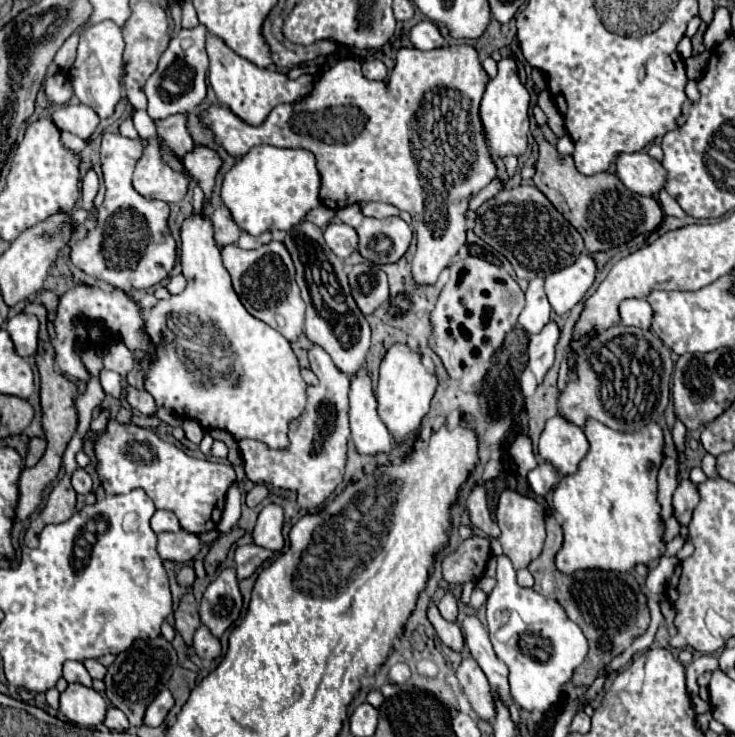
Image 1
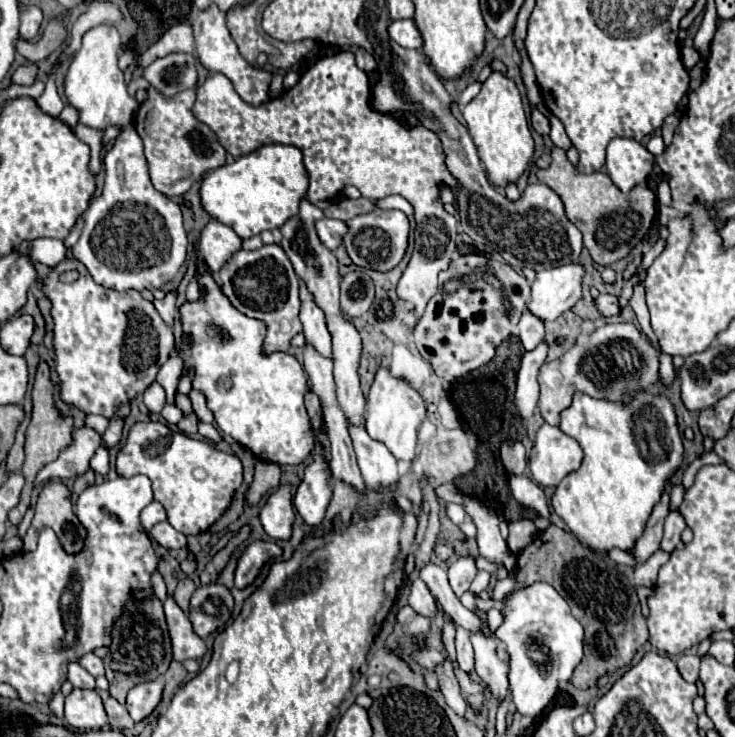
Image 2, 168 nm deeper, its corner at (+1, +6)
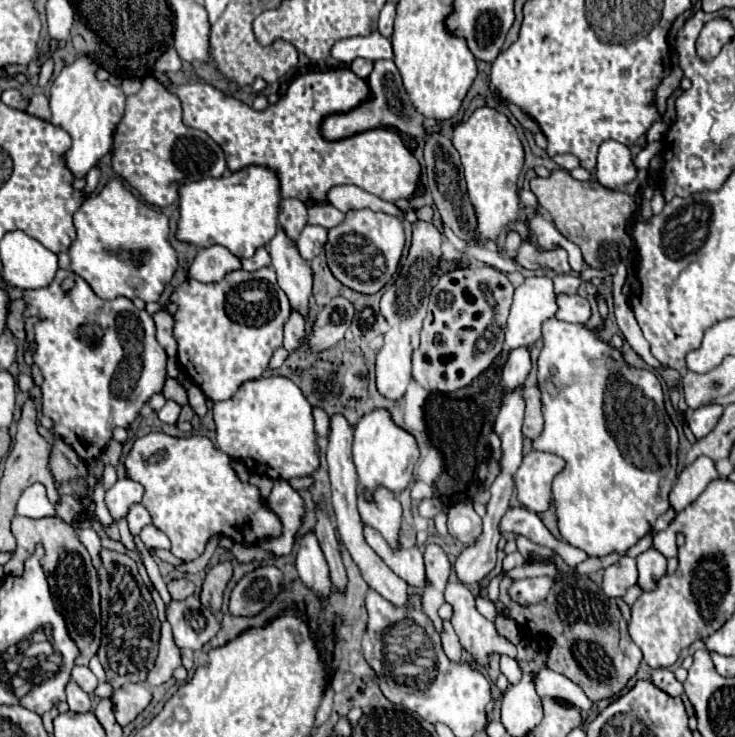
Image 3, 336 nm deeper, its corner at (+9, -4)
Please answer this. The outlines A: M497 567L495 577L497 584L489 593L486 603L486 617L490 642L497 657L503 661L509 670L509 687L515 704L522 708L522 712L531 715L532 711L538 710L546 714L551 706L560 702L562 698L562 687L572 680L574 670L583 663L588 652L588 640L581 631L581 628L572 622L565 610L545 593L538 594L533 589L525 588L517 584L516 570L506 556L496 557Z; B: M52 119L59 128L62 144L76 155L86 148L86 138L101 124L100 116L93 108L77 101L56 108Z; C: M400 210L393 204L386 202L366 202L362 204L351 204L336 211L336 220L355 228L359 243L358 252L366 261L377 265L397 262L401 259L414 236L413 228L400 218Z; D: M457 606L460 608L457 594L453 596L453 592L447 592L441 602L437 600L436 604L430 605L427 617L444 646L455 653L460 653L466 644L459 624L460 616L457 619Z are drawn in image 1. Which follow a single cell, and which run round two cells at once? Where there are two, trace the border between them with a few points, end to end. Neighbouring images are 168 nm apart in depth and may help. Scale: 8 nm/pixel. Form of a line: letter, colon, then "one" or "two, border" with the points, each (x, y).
A: one
B: two, border (60, 131), (64, 129), (75, 133), (84, 140)
C: two, border (361, 204), (360, 209), (371, 217), (398, 216)
D: two, border (436, 604), (437, 610), (444, 619), (458, 623)

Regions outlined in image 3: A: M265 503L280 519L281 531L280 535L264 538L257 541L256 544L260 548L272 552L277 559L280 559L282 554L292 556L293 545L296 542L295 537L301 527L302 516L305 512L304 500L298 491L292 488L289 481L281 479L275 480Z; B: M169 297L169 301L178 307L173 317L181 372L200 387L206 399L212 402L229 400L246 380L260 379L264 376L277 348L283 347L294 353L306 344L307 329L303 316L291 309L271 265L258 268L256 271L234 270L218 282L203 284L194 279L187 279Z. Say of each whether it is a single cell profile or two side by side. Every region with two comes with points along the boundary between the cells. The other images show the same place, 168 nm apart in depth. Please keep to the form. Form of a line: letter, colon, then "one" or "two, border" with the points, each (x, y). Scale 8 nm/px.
A: one
B: two, border (292, 310), (283, 323), (283, 346)

